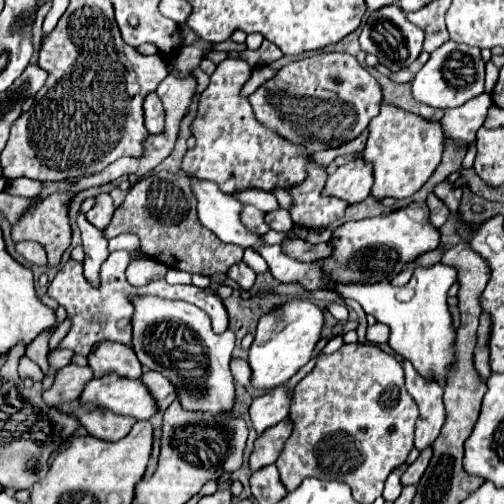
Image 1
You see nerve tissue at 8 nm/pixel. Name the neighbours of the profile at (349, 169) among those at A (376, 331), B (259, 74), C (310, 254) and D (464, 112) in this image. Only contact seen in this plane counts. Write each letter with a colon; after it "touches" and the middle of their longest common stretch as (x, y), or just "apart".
A: apart
B: apart
C: apart
D: apart

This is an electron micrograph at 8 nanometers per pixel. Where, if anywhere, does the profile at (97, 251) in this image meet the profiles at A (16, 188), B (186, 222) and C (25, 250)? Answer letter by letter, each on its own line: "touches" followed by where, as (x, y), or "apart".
A: apart
B: touches (103, 236)
C: apart

